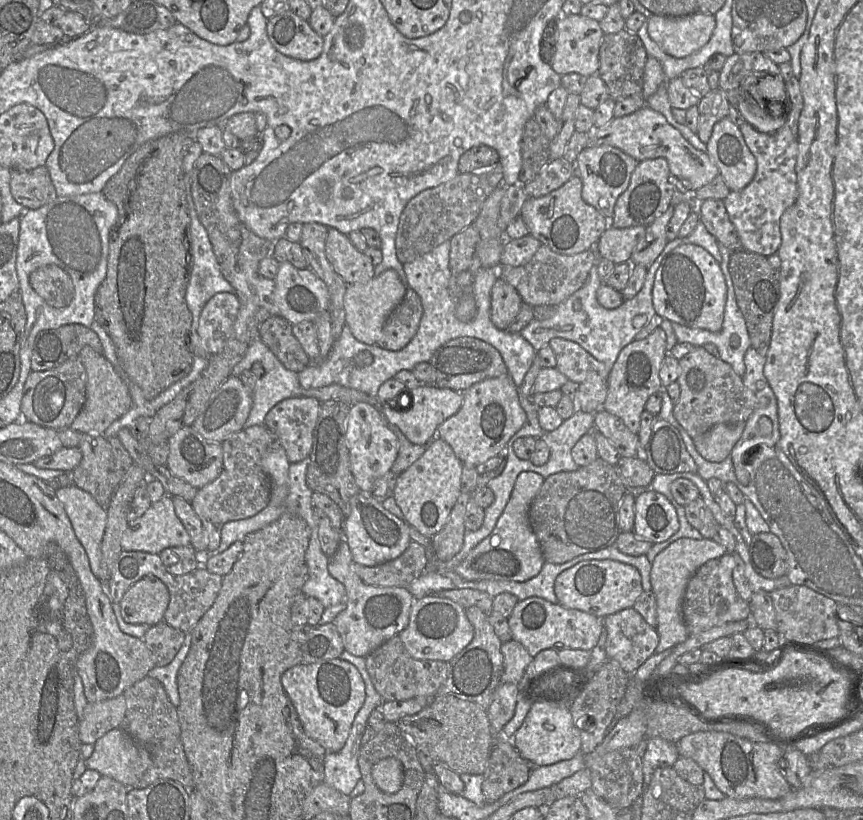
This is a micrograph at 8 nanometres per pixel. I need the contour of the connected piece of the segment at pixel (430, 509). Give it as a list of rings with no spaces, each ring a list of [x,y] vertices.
[[[435,437],[422,456],[397,476],[392,497],[401,509],[405,522],[420,534],[432,538],[447,522],[461,494],[463,463],[444,440]]]

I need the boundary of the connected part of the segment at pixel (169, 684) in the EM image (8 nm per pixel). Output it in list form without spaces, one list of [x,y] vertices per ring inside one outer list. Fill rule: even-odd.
[[[186,632],[184,642],[174,659],[166,666],[156,666],[148,672],[150,677],[155,678],[162,683],[170,702],[176,707],[178,707],[180,703],[177,674],[181,664],[189,652],[190,645],[191,633]]]

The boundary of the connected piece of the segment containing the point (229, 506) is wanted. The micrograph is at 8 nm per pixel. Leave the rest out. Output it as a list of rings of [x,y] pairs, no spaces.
[[[263,425],[243,428],[221,442],[223,467],[219,476],[198,489],[191,502],[207,533],[207,550],[214,552],[221,540],[225,523],[238,521],[256,515],[270,500],[272,485],[262,467],[262,457],[268,451],[268,429]]]

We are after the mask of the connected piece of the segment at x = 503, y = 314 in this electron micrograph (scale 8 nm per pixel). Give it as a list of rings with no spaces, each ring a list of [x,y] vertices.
[[[498,279],[491,290],[491,321],[496,328],[506,330],[518,314],[523,300],[518,291]]]

